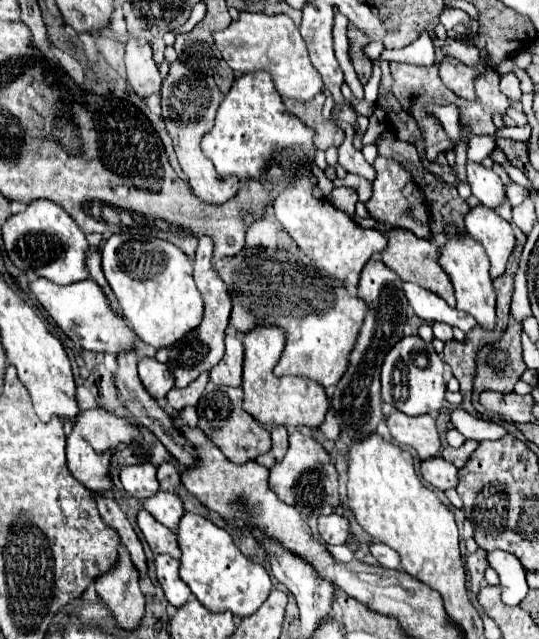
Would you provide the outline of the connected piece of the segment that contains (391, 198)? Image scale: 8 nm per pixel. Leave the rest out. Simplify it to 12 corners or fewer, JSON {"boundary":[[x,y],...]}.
{"boundary":[[374,162],[370,218],[430,238],[430,210],[410,170]]}

